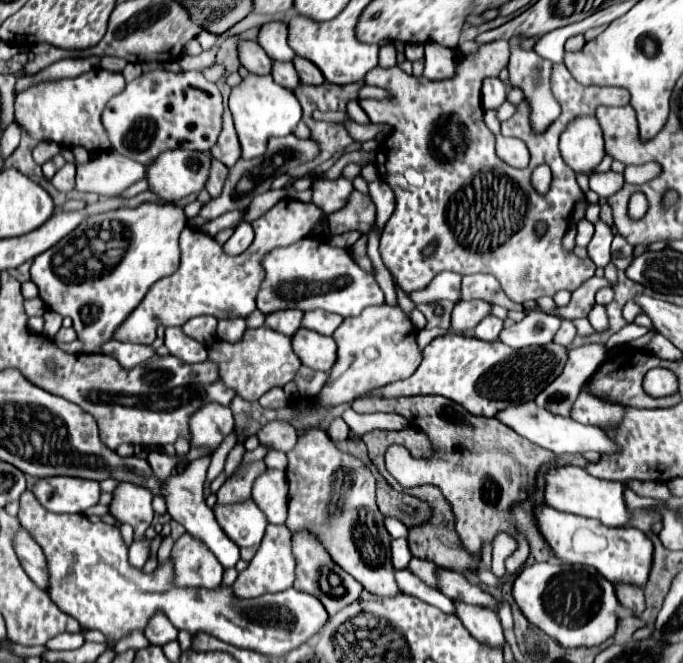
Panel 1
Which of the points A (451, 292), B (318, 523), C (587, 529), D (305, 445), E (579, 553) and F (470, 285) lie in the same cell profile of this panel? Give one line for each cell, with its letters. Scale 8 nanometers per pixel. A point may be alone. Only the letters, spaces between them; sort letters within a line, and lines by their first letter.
A
B D
C E
F

